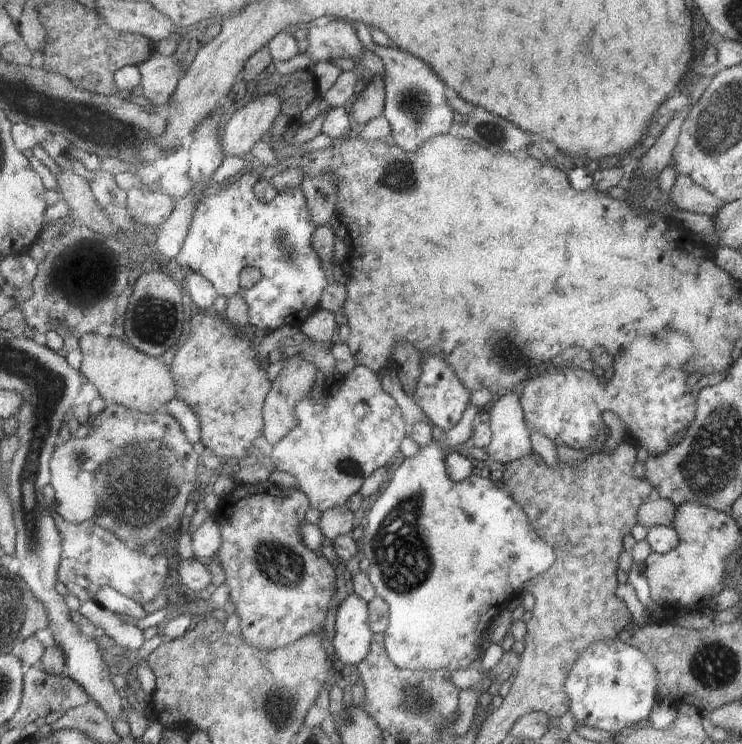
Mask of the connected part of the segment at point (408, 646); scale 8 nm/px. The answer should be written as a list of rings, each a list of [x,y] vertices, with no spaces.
[[[433,440],[428,447],[420,448],[413,458],[404,459],[392,474],[386,489],[378,496],[369,511],[368,525],[361,539],[363,543],[361,555],[370,562],[368,575],[371,582],[375,586],[377,594],[384,598],[390,606],[390,625],[384,633],[386,648],[392,661],[396,665],[400,665],[402,669],[422,671],[447,669],[454,672],[467,668],[481,652],[483,632],[495,620],[491,616],[499,616],[503,610],[507,610],[511,606],[511,600],[517,600],[523,596],[530,581],[536,579],[540,574],[546,573],[557,561],[556,550],[548,541],[539,536],[524,508],[512,496],[509,496],[510,492],[506,488],[497,488],[487,478],[487,475],[479,472],[466,481],[457,482],[449,478],[445,464],[449,451],[450,449],[445,449],[439,442]]]

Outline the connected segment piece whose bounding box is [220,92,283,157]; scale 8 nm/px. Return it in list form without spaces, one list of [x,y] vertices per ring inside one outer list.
[[[269,92],[252,98],[237,110],[224,126],[220,140],[226,157],[240,157],[251,152],[263,134],[273,126],[275,118],[281,114],[282,102],[279,94]]]

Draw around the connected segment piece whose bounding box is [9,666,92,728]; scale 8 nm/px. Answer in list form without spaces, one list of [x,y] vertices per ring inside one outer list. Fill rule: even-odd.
[[[41,666],[27,668],[24,678],[24,691],[22,703],[16,715],[9,722],[9,728],[23,728],[31,722],[35,722],[39,716],[47,716],[49,712],[64,710],[87,704],[92,698],[80,684],[77,684],[71,677],[49,674]]]

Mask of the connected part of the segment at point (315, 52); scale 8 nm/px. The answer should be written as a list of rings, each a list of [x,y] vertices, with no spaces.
[[[325,19],[312,24],[309,29],[308,53],[316,62],[335,60],[341,56],[361,56],[363,44],[357,38],[357,32],[350,21],[343,19]]]

